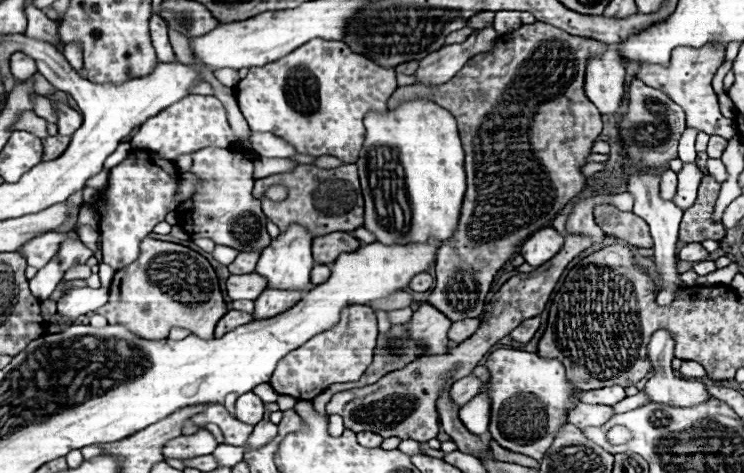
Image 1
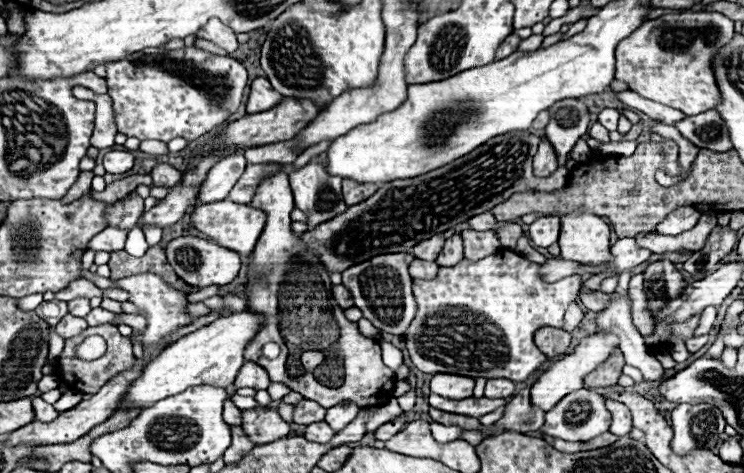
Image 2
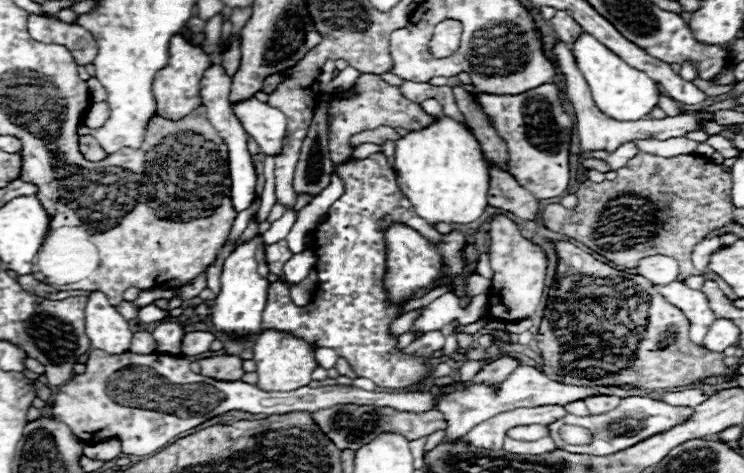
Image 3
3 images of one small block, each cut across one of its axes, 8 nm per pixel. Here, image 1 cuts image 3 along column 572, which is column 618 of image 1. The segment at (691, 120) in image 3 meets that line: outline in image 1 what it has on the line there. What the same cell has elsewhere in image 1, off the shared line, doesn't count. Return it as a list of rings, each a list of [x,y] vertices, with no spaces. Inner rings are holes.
[[[616,50],[590,58],[584,90],[602,114],[614,116],[618,112],[626,92],[626,70]]]

